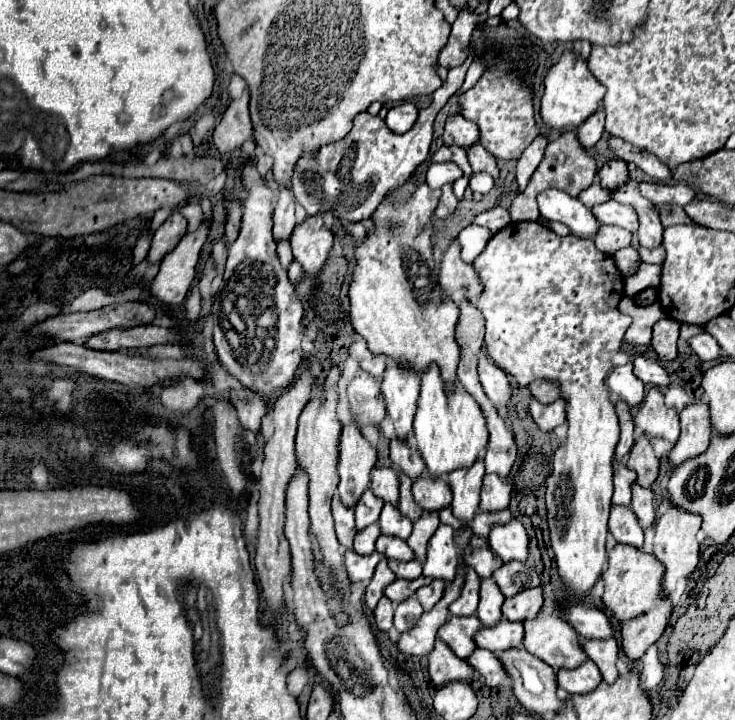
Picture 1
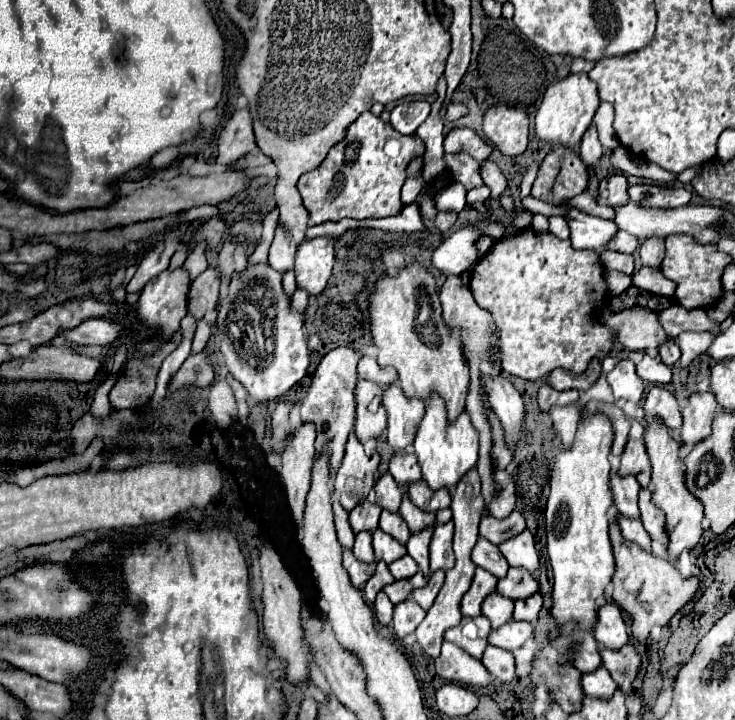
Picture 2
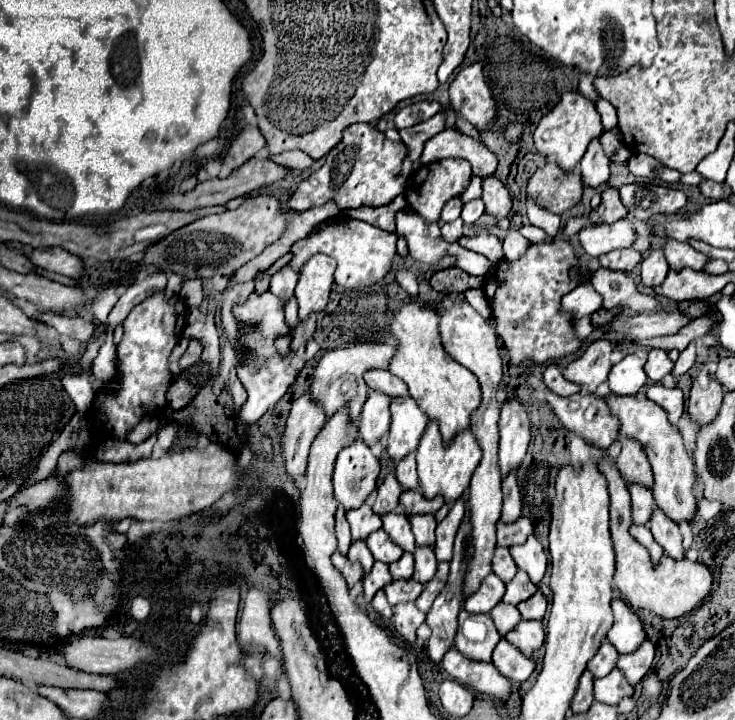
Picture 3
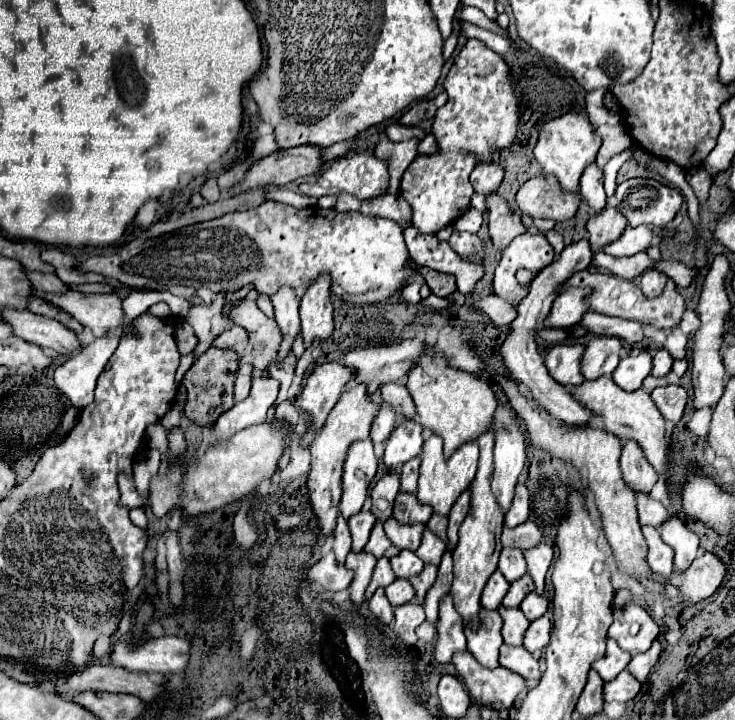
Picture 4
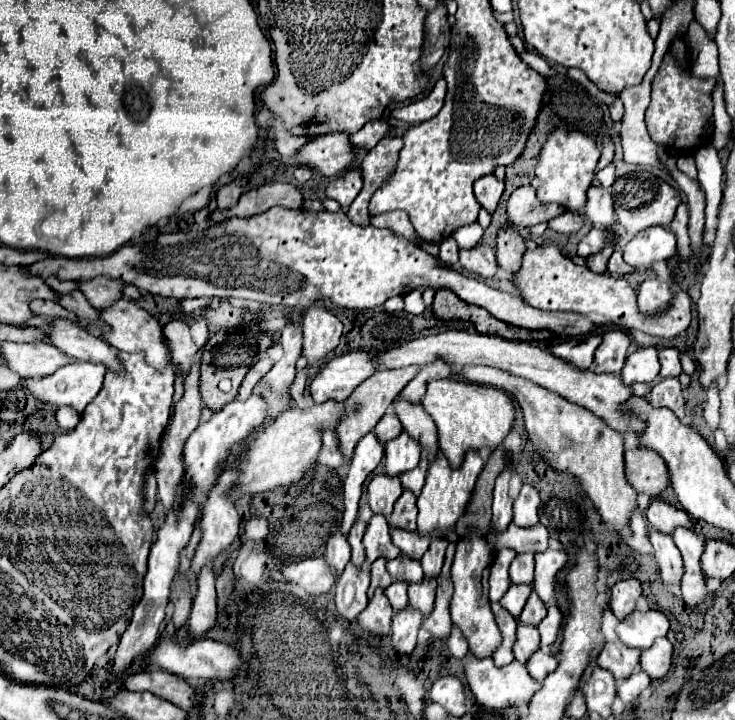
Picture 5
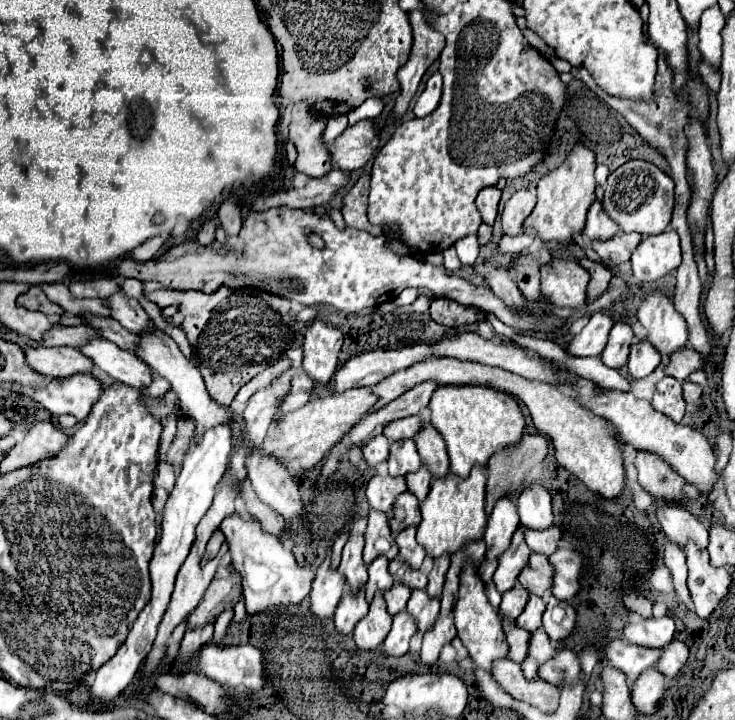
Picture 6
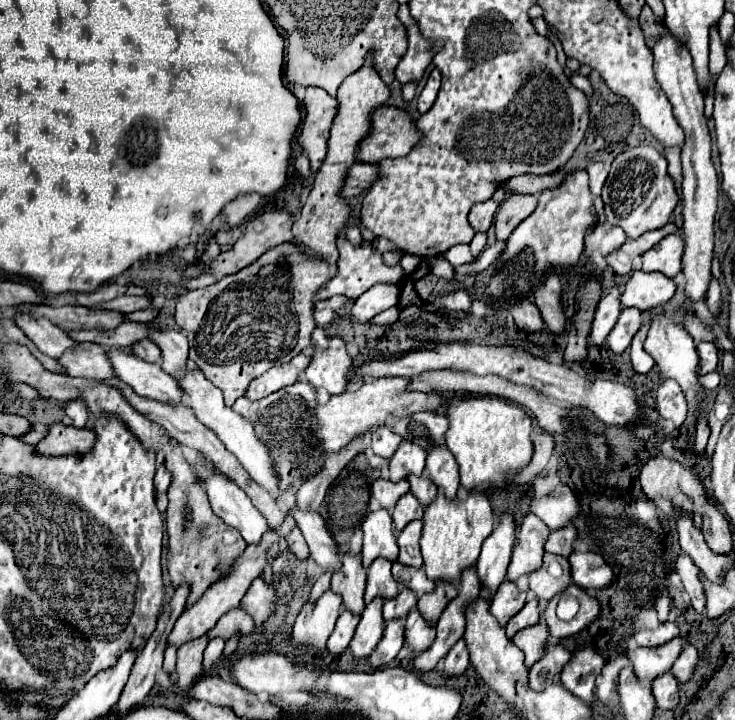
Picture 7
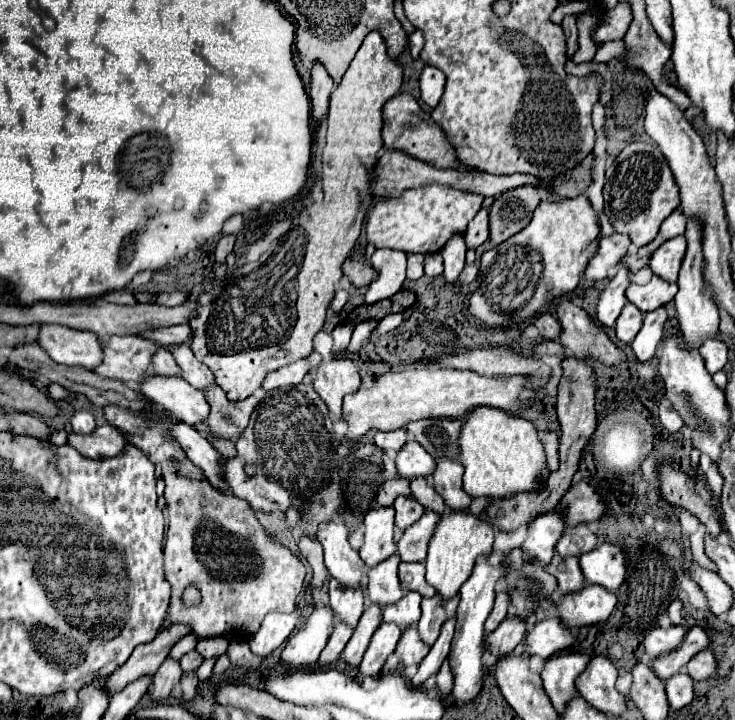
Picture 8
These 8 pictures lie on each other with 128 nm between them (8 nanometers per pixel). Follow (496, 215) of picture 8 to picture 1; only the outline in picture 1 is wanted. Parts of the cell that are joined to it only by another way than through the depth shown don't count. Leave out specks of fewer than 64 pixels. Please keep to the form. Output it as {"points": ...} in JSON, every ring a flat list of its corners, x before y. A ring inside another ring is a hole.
{"points":[[564,132,560,138,556,138,554,142,548,144,548,148,544,152,544,158,542,158,540,166,536,168,528,188,518,198,514,198,510,208,518,208,520,210,522,222,524,220,536,220,540,216,538,206,536,206,536,196,540,192,544,192,548,188,556,188,556,190,564,190,570,196,578,196,584,188,588,188,592,184,594,176,596,176,596,162,594,162,594,158,580,146,580,142,578,142,574,132],[558,154,564,154,564,162,562,164,558,162]]}

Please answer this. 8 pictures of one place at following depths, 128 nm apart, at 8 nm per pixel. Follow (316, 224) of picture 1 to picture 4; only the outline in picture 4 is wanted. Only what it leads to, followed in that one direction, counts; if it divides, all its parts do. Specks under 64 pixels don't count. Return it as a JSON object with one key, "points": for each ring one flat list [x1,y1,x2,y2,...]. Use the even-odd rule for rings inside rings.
{"points":[[318,276,316,282,312,282,312,286,306,290,300,302,300,320,306,348,310,348,314,340,322,344,334,334,334,308,330,302,328,276]]}

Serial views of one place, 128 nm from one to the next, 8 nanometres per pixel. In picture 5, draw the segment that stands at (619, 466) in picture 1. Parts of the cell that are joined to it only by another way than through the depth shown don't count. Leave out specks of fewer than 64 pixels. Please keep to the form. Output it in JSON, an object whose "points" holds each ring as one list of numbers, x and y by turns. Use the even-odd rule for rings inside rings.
{"points":[[652,500,646,518,650,522,652,528,660,530,662,534,670,534,674,528,684,526,684,528,692,528,694,530,694,520,688,518,688,514,682,508,676,508,664,500]]}

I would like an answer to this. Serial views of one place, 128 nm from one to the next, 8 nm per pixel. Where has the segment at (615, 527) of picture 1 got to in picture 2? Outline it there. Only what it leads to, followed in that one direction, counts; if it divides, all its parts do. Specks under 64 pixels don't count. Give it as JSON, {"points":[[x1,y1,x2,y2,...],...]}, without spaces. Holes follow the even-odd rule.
{"points":[[620,516,618,520,620,520,622,536,624,536,626,540,636,542,636,544,642,546,646,552,652,552,652,548,650,548,652,540,650,540,650,536,648,536,648,532,644,530,644,526,642,526,640,520,630,520,630,518,626,518,626,516]]}

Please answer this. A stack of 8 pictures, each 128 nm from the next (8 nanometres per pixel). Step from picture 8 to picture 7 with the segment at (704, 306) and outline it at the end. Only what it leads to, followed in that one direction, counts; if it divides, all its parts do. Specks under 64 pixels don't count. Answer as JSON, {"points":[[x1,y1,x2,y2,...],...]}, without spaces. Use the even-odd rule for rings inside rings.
{"points":[[668,32,654,46,654,72,656,80,664,88,670,104,674,106,674,116,686,134,686,146,682,150,682,218,684,218,684,256,682,256,682,274,684,274,684,296,696,304,708,294,712,280,710,264,714,256,714,216,718,200,718,176,710,160,710,134,704,118,704,96,696,84,696,74,692,68,692,58,684,46]]}

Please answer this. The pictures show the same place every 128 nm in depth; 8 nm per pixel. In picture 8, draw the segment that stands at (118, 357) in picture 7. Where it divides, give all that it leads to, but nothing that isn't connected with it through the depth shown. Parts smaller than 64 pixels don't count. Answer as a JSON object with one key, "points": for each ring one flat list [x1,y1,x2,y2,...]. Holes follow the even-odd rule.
{"points":[[152,376,140,386,140,392,190,426,206,422,210,416,206,394,202,390,196,390,182,378]]}

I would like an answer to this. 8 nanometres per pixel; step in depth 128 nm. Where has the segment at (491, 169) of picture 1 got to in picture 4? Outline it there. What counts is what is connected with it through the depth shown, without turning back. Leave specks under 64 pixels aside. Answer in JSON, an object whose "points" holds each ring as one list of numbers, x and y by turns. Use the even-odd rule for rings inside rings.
{"points":[[498,194,486,196,486,206,490,216,490,238,494,242,494,248,498,252,504,252,512,238,526,234,526,228,522,226,520,216,516,216,508,208,508,204,502,198,498,198]]}

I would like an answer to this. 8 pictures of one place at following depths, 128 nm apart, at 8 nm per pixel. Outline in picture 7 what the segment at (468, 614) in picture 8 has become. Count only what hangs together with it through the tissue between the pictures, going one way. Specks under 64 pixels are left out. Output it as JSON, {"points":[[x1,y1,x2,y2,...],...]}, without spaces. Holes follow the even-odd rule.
{"points":[[504,514,504,516,500,516,496,530,482,544,482,552,480,552,480,558,476,562,476,572,478,572,480,584,490,594,494,594,506,578,514,540,516,540,514,518]]}

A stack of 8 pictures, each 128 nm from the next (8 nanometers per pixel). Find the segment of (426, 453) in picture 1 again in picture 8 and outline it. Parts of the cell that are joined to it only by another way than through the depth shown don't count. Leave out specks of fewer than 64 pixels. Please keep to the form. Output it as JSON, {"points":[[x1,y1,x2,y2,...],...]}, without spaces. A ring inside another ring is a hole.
{"points":[[446,512,436,526,436,532,428,546,426,556,426,580,434,586,442,598,454,598,460,592,460,586,472,574,472,566,478,556,490,554,494,542,494,530,486,520,478,520,470,512]]}

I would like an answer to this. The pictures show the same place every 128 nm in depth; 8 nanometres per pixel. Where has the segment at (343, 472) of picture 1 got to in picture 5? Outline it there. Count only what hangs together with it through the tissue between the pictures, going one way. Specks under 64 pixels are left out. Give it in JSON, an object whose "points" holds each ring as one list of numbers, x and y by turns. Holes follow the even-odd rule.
{"points":[[370,432,366,434,354,450,352,464,348,470,348,476,344,480,344,520,340,530,344,530,344,536,350,532,352,524,356,522,356,512,358,512,358,500,362,494,362,484,370,472,376,470,380,460,384,458,384,446,378,442,376,434]]}

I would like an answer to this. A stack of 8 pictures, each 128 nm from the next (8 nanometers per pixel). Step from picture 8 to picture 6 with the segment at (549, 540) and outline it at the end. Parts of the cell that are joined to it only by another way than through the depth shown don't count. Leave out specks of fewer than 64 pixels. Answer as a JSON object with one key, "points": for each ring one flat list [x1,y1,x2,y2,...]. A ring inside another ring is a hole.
{"points":[[524,526,518,528,518,532,514,534,512,538,512,544,510,548,502,554,502,558,498,560,498,570,494,572,494,582,496,582,496,588,500,592,506,592,510,588,516,586,518,582,518,574,520,570,524,570,524,566,528,566,528,544,524,542]]}

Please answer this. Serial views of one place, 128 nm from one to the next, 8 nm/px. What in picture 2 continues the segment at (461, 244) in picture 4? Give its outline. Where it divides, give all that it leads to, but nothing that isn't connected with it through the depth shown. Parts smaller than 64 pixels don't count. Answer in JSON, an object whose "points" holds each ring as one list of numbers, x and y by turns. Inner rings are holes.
{"points":[[438,212,434,224,436,224,436,228,438,228,442,234,448,234,448,232,454,228,456,220,458,220,458,216,456,216,454,212]]}

